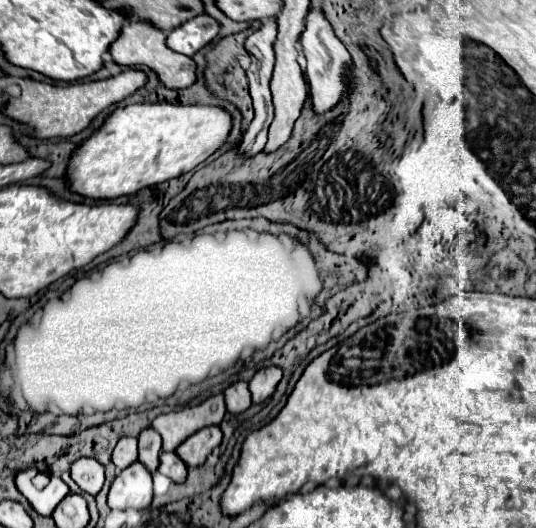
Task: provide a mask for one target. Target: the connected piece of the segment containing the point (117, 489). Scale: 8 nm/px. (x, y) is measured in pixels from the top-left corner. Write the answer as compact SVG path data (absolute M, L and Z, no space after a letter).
M136 461L126 467L112 483L108 493L110 509L146 509L154 497L150 471Z

